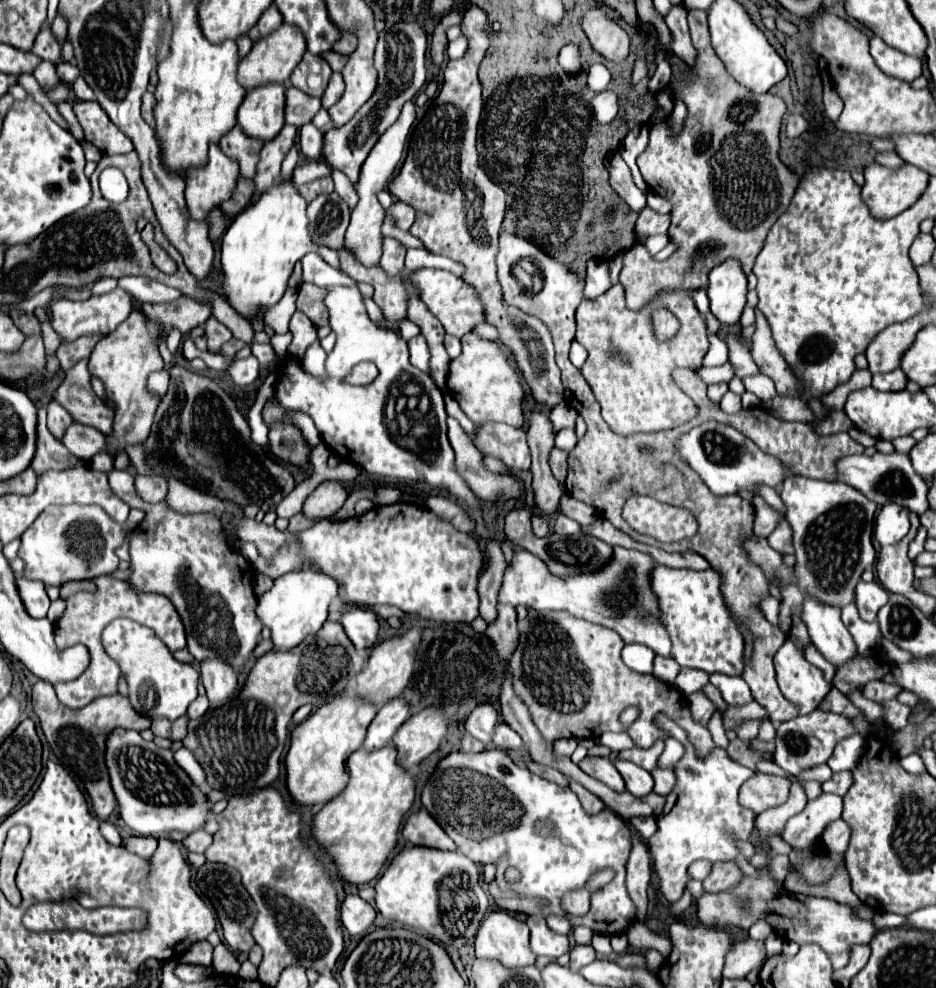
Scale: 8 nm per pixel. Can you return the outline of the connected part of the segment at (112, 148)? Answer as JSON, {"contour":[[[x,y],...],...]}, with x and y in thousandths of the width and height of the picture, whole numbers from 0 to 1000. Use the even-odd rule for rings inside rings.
{"contour":[[[83,101],[79,103],[79,115],[83,117],[83,123],[90,132],[90,140],[107,150],[109,156],[122,158],[143,152],[141,142],[120,126],[120,121],[113,117],[105,103]]]}

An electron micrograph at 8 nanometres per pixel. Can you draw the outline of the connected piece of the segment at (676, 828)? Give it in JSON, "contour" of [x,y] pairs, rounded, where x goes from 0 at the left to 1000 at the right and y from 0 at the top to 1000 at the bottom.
{"contour":[[[703,723],[700,731],[703,736],[714,739],[716,745],[729,751],[733,757],[731,767],[722,773],[722,796],[712,806],[712,816],[701,828],[703,842],[694,850],[699,881],[705,889],[705,905],[712,911],[722,913],[737,893],[735,877],[739,872],[784,870],[791,864],[788,852],[801,850],[806,824],[788,814],[788,798],[797,789],[801,789],[806,779],[782,771],[778,763],[767,755],[761,759],[761,763],[756,761],[756,765],[744,765],[744,757],[739,757],[739,751],[726,735],[716,731],[709,723]]]}

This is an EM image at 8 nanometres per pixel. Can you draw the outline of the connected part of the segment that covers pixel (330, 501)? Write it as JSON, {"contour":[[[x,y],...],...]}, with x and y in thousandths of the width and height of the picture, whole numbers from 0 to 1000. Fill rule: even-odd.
{"contour":[[[348,486],[327,504],[323,518],[329,524],[340,524],[340,522],[346,524],[346,522],[353,522],[359,516],[363,516],[370,504],[372,504],[372,498],[363,488]]]}

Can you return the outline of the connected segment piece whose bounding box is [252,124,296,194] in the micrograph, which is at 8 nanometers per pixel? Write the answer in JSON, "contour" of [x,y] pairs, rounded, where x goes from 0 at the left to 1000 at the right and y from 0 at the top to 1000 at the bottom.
{"contour":[[[306,126],[293,142],[282,144],[282,150],[280,150],[276,166],[274,166],[276,174],[269,180],[274,196],[280,196],[282,192],[286,192],[293,186],[293,182],[299,178],[299,164],[301,164],[303,156],[312,150],[314,140],[316,140],[316,130]]]}

